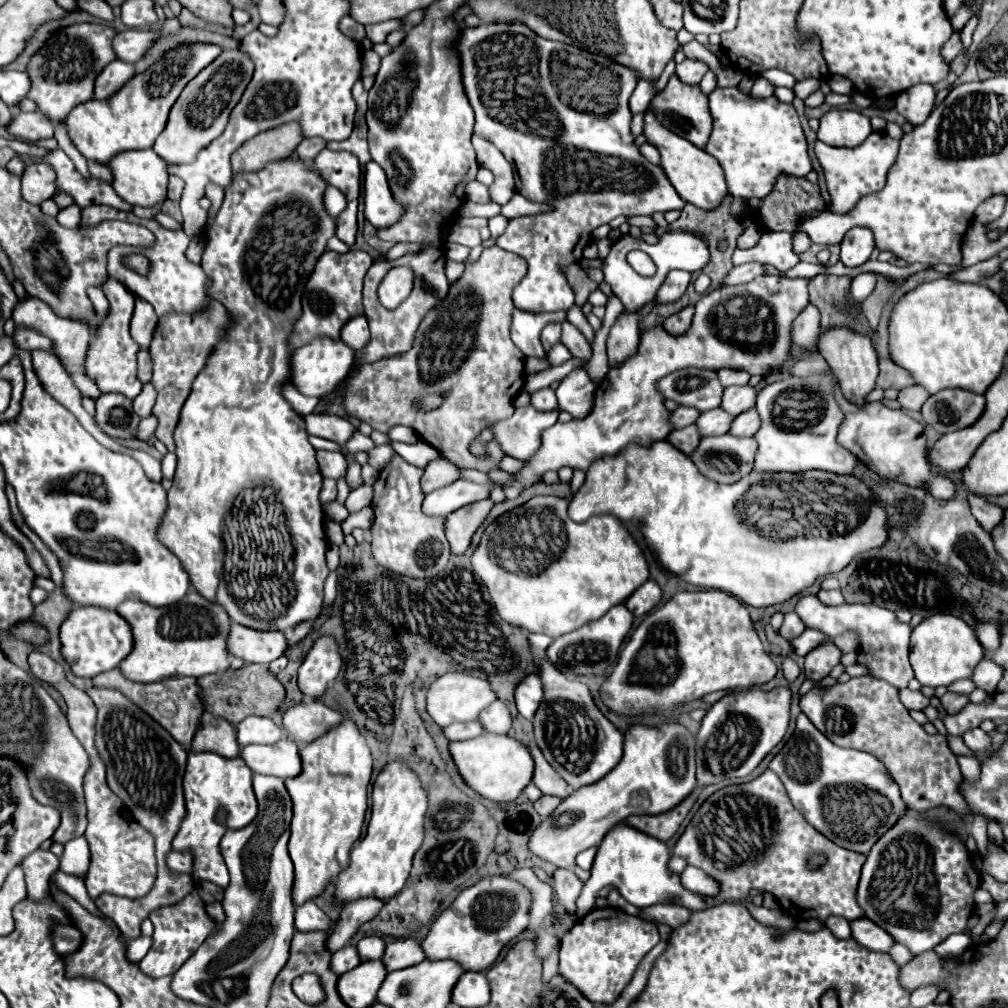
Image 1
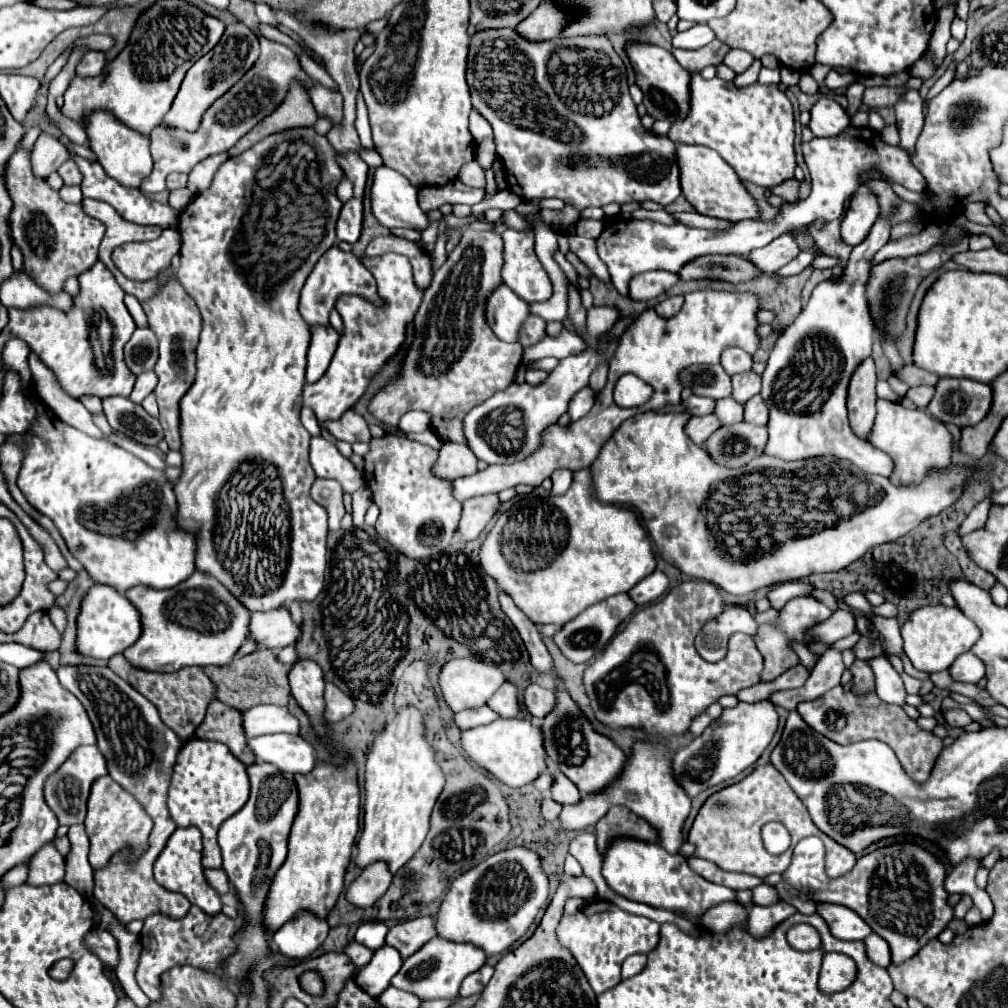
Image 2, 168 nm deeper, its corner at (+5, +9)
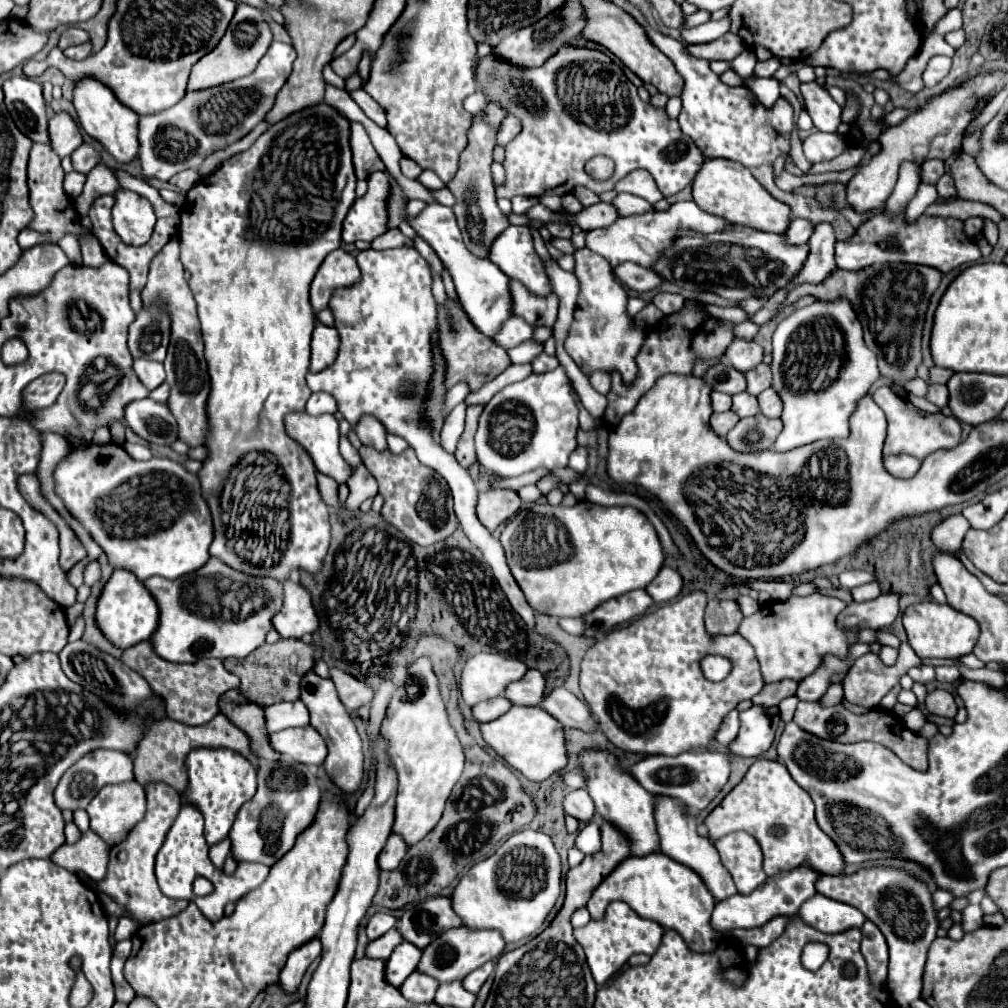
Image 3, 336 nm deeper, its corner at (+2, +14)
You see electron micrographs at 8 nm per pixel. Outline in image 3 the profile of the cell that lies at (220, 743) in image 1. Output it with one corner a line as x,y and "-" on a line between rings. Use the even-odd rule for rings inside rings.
240,689
226,691
220,697
220,713
224,713
234,725
246,731
246,735
250,737
250,747
260,759
268,759
268,761
280,759
280,753
270,749
270,741
266,741
268,729
262,707
248,701

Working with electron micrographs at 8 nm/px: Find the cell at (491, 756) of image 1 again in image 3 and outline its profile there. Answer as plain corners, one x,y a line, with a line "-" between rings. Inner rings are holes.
514,705
502,717
490,723
482,723
482,737
502,759
506,759
516,771
520,771
530,781
544,781
554,773
560,773
568,765
564,729
542,707

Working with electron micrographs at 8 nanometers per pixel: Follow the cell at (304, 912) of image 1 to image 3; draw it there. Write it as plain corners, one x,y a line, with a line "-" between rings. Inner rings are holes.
312,939
308,941
306,945
294,949
280,973
280,987
286,995
292,995
298,991
300,987
300,981
308,969
308,965
320,955
322,947
320,947
320,941
318,939

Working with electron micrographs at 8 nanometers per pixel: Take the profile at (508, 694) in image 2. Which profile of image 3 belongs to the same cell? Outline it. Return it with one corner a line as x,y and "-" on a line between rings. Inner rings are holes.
530,669
520,681
506,687
504,697
510,697
514,705
540,705
546,691
546,675
538,669

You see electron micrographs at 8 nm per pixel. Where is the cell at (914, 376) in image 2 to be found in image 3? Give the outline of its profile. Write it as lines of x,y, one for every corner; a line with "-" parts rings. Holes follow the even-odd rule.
932,367
932,369
930,369
930,379
932,379
932,383
946,383
952,375
954,375
952,369
944,369
944,367

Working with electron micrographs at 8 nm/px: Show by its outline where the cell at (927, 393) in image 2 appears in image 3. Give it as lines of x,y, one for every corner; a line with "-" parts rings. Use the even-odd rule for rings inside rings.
930,385
926,399
938,407
948,405
948,387
946,385

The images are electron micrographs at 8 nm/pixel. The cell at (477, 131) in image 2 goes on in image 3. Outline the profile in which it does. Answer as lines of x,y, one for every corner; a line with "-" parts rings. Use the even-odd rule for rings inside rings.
476,91
468,99
464,99
464,109
468,113
478,113
484,109
484,105
486,105
486,101
484,101
484,95
480,91

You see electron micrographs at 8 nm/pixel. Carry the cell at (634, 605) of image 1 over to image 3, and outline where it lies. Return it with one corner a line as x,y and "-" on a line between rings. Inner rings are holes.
662,567
658,577
646,587
646,591
652,595
652,599
660,605
666,601
672,601
680,595
682,591
682,577
676,569
672,567

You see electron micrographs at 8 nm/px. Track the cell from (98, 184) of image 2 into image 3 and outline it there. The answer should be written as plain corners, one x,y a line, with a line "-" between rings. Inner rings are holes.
120,189
116,193
116,205
112,217
114,217
114,229
126,245
138,247
148,243
156,223
154,207
148,199
128,189

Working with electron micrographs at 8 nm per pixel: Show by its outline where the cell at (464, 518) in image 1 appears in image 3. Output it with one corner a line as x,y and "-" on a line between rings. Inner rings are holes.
510,489
480,491
476,509
482,525
494,533
502,523
512,519
522,509
522,499
516,491

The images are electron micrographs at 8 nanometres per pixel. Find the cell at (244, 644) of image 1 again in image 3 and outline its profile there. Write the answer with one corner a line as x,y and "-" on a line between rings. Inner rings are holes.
284,581
284,605
274,617
274,627
282,637
302,639
318,629
318,615
308,589
294,581

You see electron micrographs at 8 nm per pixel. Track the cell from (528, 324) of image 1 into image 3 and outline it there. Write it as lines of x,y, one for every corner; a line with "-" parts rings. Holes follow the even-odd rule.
428,203
428,209
422,209
416,219
406,217
406,221
414,227
414,231
420,237
424,237
430,243
430,247
442,259
444,267
452,275
458,299
462,303
462,309
466,309
470,317
470,323
474,323
474,327
480,333
486,333
488,337
492,337
500,329
500,325
510,317
510,303
512,303
510,293
508,293
510,279
490,259
474,257
466,249
466,245
462,243
456,217
450,207
444,207
440,203

